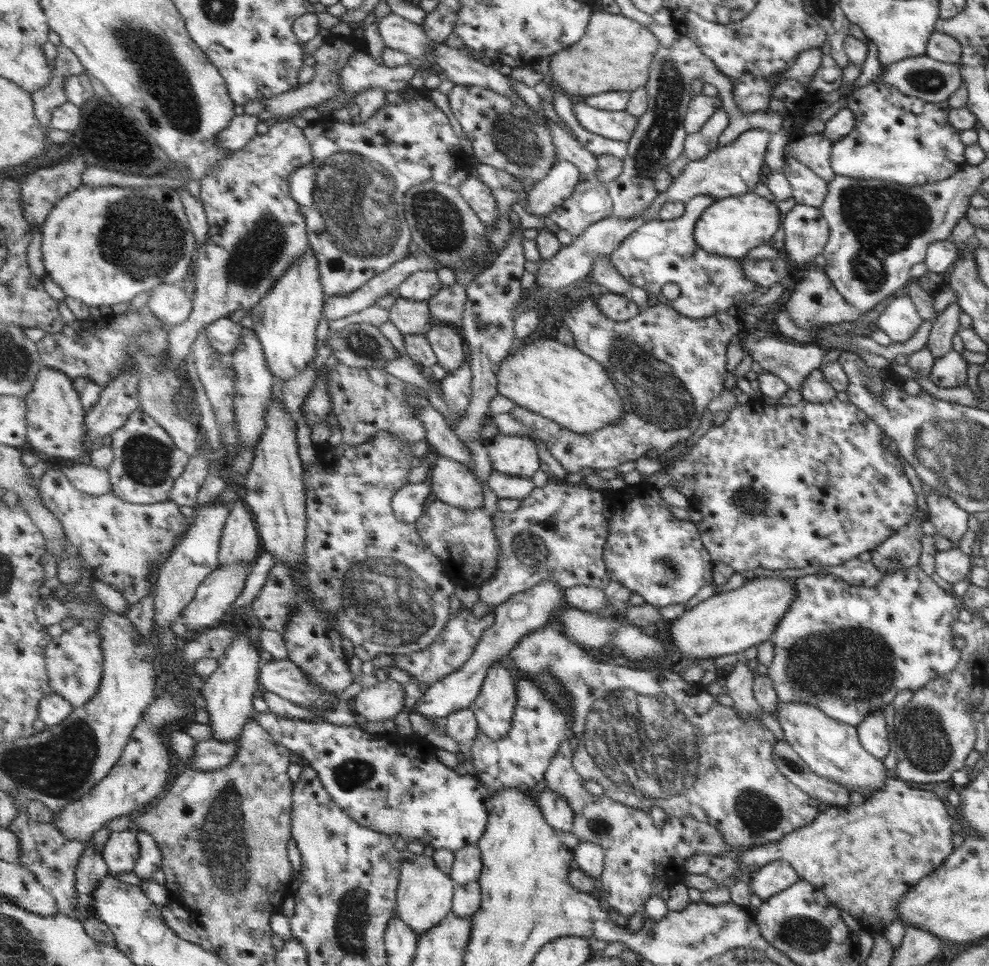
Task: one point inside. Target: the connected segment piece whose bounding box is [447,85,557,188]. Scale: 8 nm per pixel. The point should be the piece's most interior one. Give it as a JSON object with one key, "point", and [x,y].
{"point":[505,137]}

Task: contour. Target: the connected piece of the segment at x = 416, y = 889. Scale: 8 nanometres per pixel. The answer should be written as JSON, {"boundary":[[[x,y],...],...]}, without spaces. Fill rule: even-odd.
{"boundary":[[[417,854],[414,858],[407,858],[403,863],[402,880],[398,888],[398,908],[396,914],[403,919],[417,934],[421,936],[443,922],[454,908],[453,877],[441,871],[434,858]]]}

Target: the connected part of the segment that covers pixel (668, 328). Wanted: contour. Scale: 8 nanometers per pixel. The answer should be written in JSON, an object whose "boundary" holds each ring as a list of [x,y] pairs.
{"boundary":[[[587,297],[579,300],[574,307],[563,313],[563,326],[569,328],[578,347],[591,358],[597,359],[606,368],[611,382],[617,387],[620,397],[624,400],[624,418],[620,422],[608,424],[595,432],[578,434],[562,427],[558,422],[541,414],[534,413],[527,407],[517,405],[509,413],[526,424],[531,438],[541,439],[549,452],[568,470],[581,472],[583,468],[609,470],[617,468],[629,460],[635,461],[647,452],[658,454],[671,450],[675,444],[689,440],[689,436],[699,428],[699,418],[703,416],[703,408],[709,400],[717,398],[723,390],[723,382],[728,372],[725,362],[725,348],[739,330],[738,316],[734,311],[721,311],[705,318],[688,317],[675,307],[659,303],[647,307],[629,321],[611,320],[596,301]]]}

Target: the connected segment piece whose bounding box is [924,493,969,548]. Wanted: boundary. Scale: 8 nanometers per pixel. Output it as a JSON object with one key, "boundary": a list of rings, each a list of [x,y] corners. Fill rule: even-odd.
{"boundary":[[[927,493],[924,496],[927,505],[926,520],[934,525],[936,534],[950,540],[957,548],[957,542],[967,530],[968,512],[961,510],[950,498],[939,493]]]}

